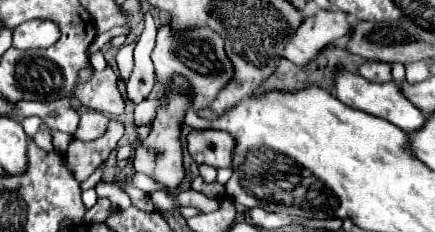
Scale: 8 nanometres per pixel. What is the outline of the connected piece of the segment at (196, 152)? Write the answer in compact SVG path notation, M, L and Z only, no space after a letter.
M191 130L187 134L187 150L197 164L209 164L213 168L231 166L233 138L221 130Z

